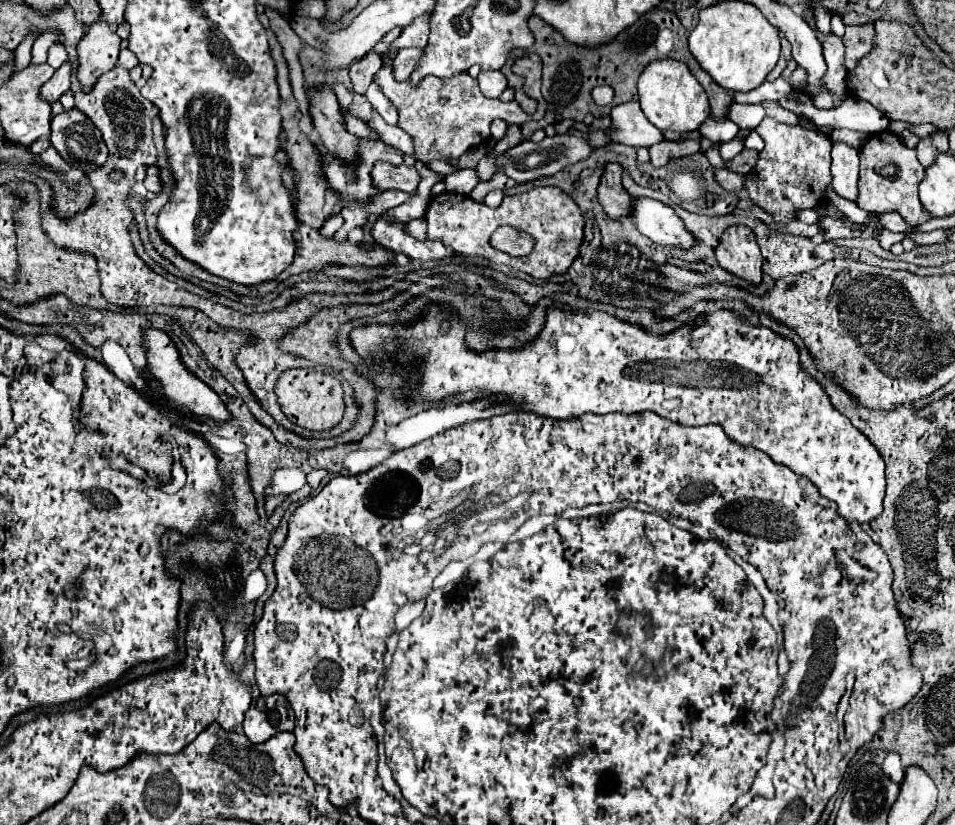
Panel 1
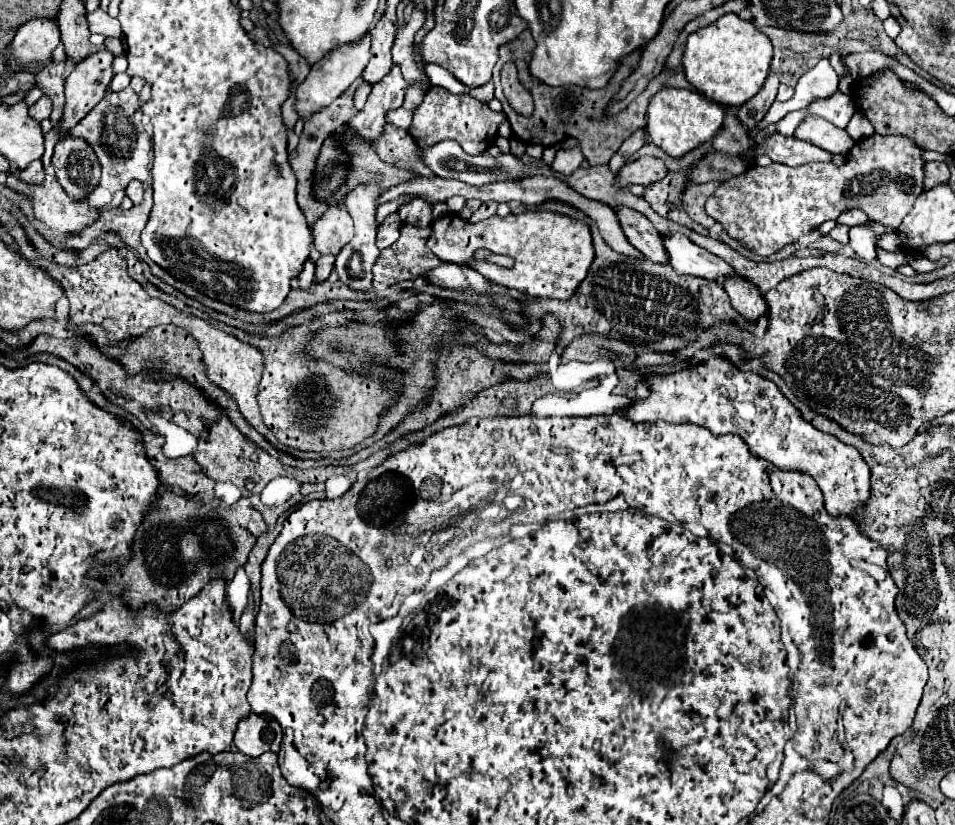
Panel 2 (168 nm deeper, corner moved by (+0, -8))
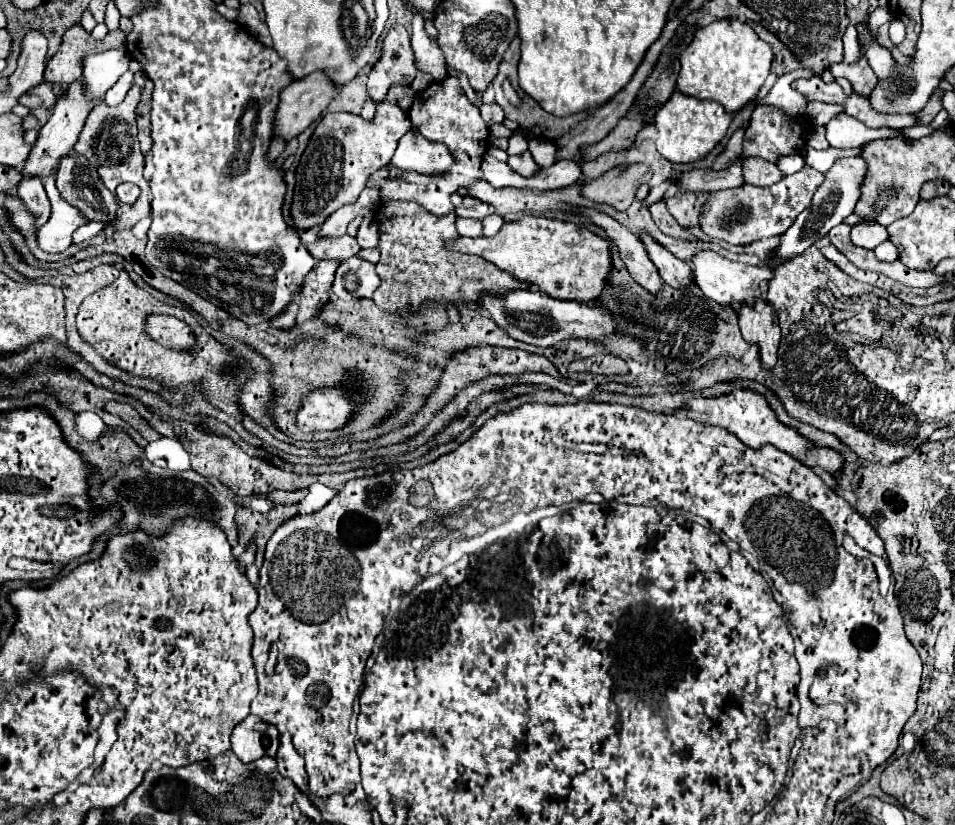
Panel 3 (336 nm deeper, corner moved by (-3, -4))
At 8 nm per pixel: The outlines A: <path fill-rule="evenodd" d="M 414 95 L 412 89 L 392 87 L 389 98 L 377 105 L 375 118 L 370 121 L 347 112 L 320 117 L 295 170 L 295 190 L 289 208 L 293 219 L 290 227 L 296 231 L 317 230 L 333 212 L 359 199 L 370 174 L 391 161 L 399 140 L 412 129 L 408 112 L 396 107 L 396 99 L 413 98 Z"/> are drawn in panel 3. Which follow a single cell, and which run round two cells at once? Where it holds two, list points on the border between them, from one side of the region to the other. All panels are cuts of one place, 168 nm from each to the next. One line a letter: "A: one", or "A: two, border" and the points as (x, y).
A: one

